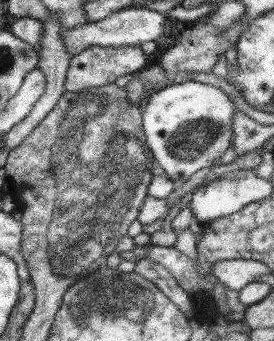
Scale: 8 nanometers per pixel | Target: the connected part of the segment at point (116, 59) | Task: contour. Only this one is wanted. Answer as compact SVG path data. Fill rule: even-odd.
M123 46L122 48L92 47L82 54L75 55L69 71L67 88L79 92L95 87L115 84L121 76L147 69L153 63L152 56L145 54L141 46Z

